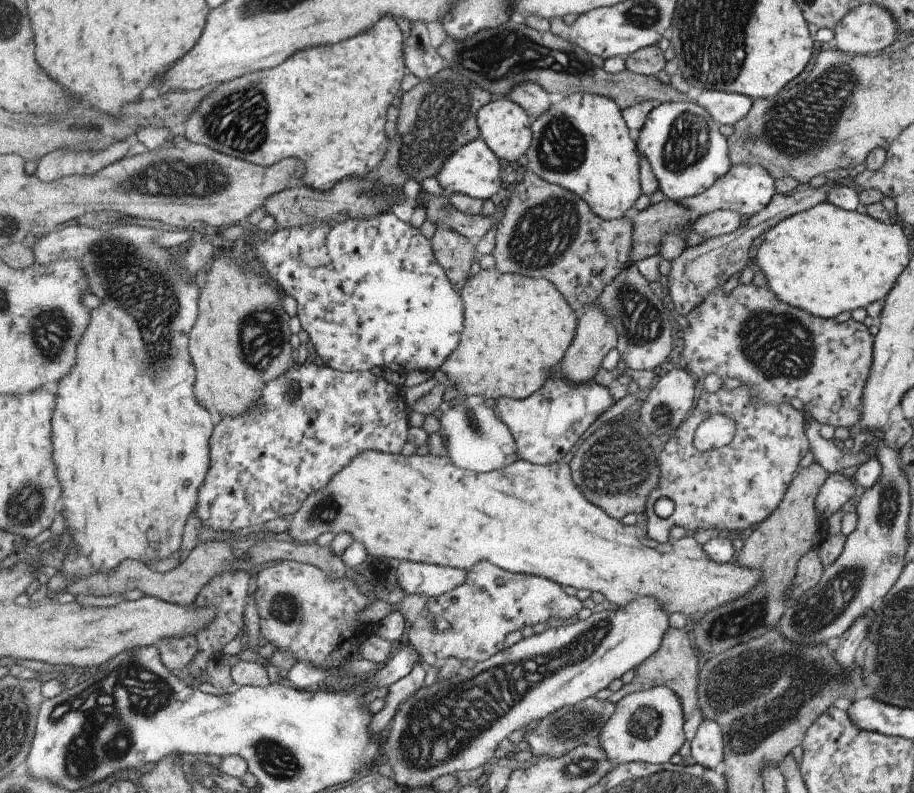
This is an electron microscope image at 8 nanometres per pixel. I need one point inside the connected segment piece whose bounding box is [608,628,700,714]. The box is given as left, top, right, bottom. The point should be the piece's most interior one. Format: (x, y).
(675, 665)

